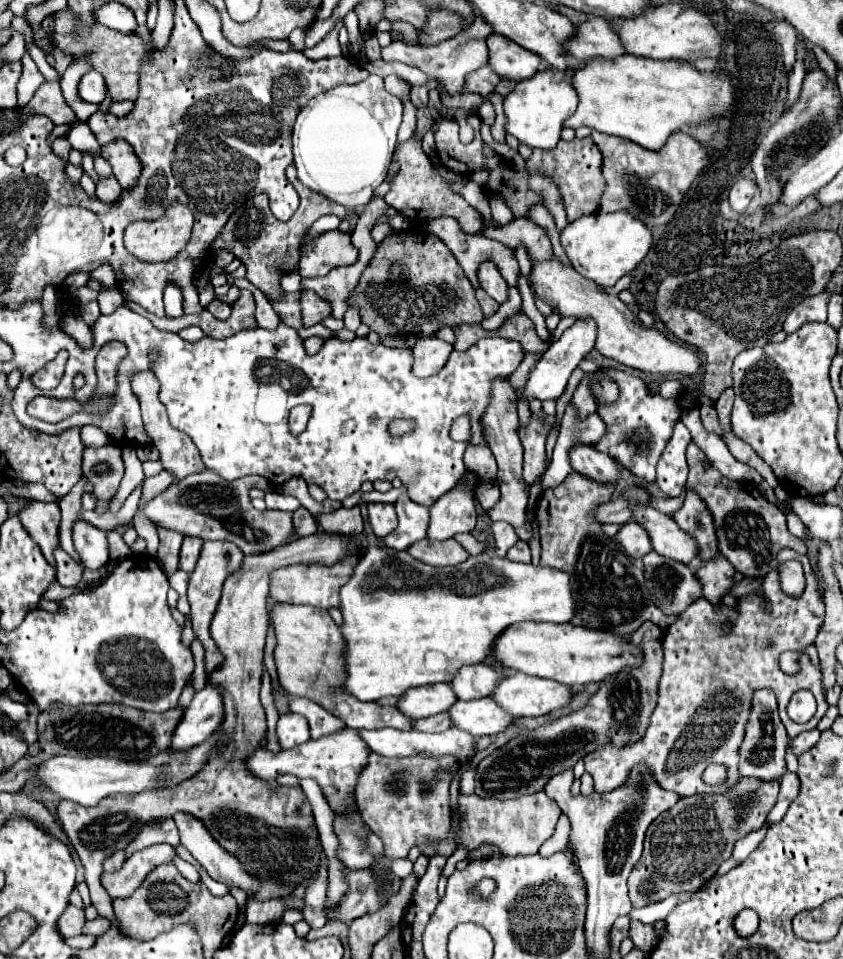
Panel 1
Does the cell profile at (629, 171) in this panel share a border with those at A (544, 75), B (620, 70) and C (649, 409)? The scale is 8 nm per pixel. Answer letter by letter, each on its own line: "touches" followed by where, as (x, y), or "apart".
A: apart
B: touches (635, 142)
C: apart

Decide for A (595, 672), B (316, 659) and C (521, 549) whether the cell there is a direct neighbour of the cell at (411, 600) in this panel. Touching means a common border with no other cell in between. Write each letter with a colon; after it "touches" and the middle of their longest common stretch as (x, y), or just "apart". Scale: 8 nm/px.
A: touches (524, 621)
B: touches (345, 673)
C: touches (518, 561)

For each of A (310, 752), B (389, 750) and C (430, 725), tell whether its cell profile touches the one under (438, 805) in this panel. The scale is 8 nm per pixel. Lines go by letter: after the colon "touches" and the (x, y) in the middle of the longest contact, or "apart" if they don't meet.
A: touches (358, 774)
B: touches (416, 755)
C: apart

